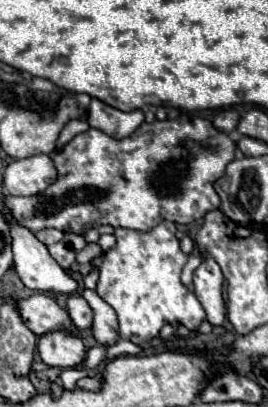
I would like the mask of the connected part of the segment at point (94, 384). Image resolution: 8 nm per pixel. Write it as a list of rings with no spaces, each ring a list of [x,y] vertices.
[[[93,375],[93,377],[83,377],[81,381],[77,381],[77,387],[79,389],[87,389],[87,391],[97,391],[101,387],[101,375]]]

